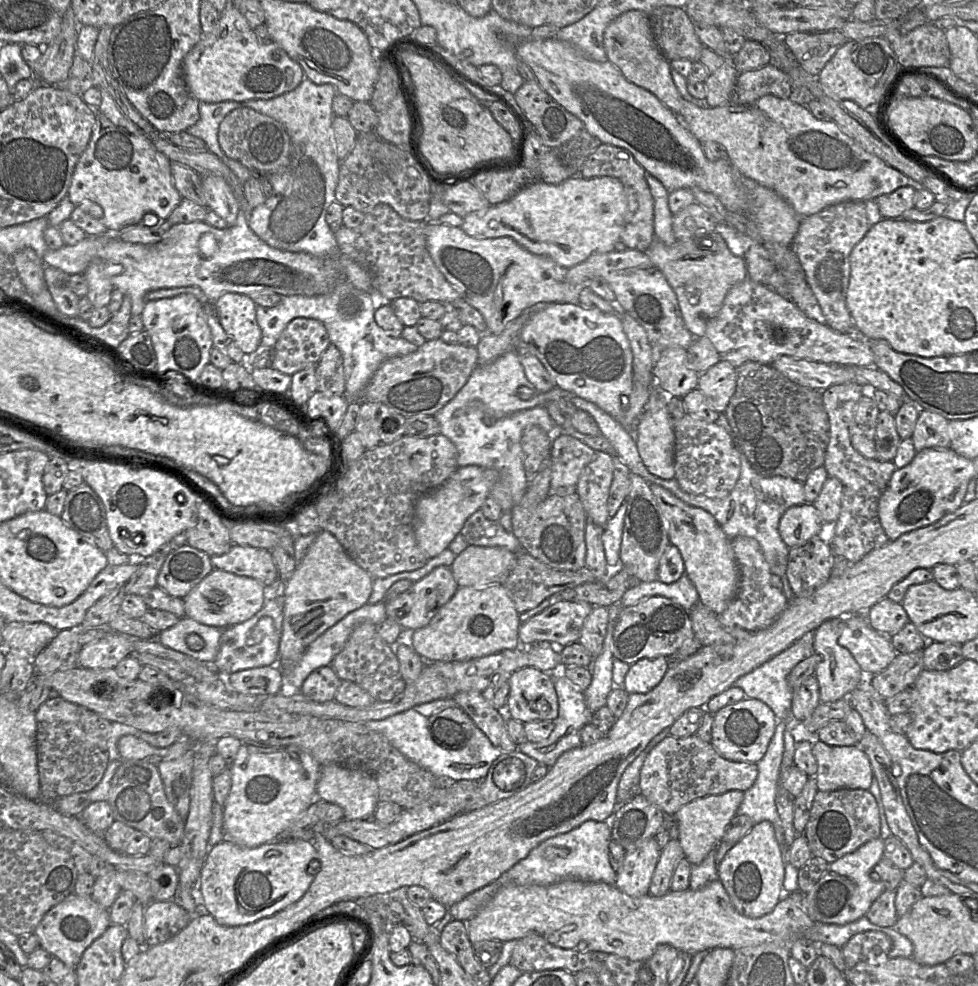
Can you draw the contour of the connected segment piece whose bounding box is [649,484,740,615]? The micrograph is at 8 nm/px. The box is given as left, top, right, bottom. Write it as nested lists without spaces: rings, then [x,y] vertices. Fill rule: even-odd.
[[[649,485],[666,525],[670,543],[679,550],[685,573],[695,586],[700,603],[714,614],[721,614],[734,599],[739,586],[739,567],[731,540],[710,513],[682,502],[660,485]]]

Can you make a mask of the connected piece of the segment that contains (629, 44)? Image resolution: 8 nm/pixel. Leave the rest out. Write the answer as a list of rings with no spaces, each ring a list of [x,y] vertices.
[[[631,10],[616,18],[604,31],[603,46],[607,60],[627,81],[649,91],[675,115],[682,117],[685,127],[701,144],[706,141],[720,144],[726,150],[729,162],[739,174],[776,192],[801,219],[841,202],[875,199],[903,186],[911,186],[917,190],[923,188],[921,184],[867,152],[844,134],[832,120],[821,121],[815,118],[806,105],[795,98],[781,99],[765,95],[748,105],[729,102],[715,108],[697,106],[685,100],[672,79],[669,60],[655,42],[649,15],[642,11]]]

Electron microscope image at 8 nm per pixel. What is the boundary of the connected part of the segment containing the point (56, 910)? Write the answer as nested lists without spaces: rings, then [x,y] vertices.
[[[71,894],[44,915],[33,933],[41,948],[75,970],[85,949],[110,925],[108,909],[102,908],[91,896]]]

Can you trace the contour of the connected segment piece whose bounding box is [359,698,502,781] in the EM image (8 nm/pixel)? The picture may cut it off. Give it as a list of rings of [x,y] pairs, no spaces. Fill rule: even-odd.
[[[452,698],[436,699],[417,704],[413,708],[384,719],[359,723],[364,723],[369,730],[384,735],[391,745],[406,758],[428,770],[437,778],[450,778],[454,781],[482,781],[486,777],[491,764],[502,754],[502,751],[493,746],[478,727],[473,728],[473,733],[471,733],[468,742],[460,749],[445,749],[439,746],[430,736],[428,718],[446,708],[455,706],[457,706],[457,703]]]

